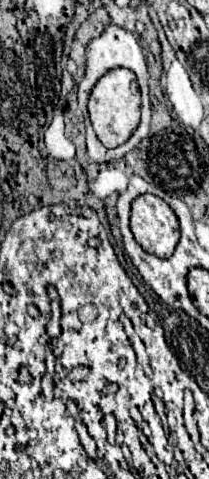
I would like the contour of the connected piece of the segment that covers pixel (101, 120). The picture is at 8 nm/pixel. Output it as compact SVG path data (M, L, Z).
M123 67L107 71L95 83L89 95L87 107L89 107L93 129L105 147L119 147L121 143L125 143L139 123L139 109L141 109L141 93L139 93L139 85L133 71L123 69Z

